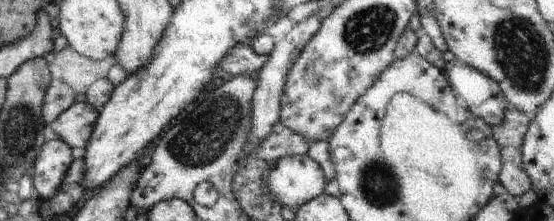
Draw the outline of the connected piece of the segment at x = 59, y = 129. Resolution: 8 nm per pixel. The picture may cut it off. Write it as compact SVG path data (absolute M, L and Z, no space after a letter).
M75 102L51 122L51 127L59 138L71 148L85 149L98 117L99 111L90 103Z

